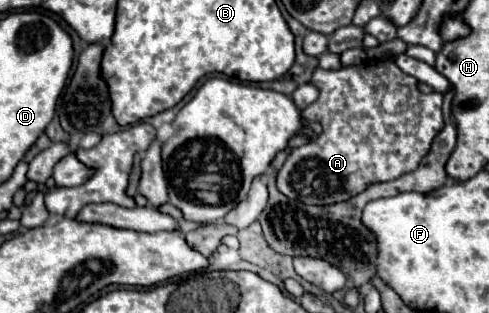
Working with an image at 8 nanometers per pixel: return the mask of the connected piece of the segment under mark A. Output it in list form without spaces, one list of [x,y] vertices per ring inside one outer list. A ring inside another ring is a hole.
[[[391,59],[365,61],[351,67],[341,67],[337,71],[325,71],[317,67],[313,71],[311,83],[319,89],[319,99],[311,103],[307,109],[303,109],[301,115],[307,121],[319,121],[323,125],[323,133],[313,143],[293,149],[287,155],[283,167],[279,169],[277,189],[289,199],[299,199],[301,203],[307,205],[333,205],[339,201],[347,201],[349,197],[365,191],[373,183],[393,181],[403,173],[417,169],[419,161],[429,153],[435,135],[443,129],[443,115],[441,115],[443,95],[437,91],[421,93],[417,87],[419,81],[405,75]],[[389,91],[403,91],[403,95],[407,97],[405,111],[387,113],[381,107],[381,101]]]

